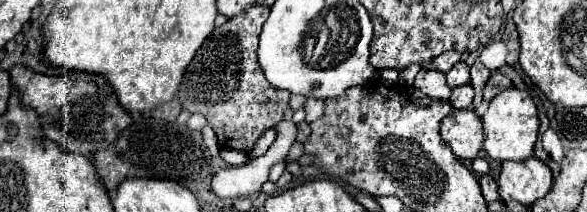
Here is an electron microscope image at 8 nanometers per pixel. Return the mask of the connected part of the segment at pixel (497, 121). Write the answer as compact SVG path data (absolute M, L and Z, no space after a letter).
M509 87L509 91L501 91L491 103L487 113L481 117L483 121L483 149L495 161L523 161L533 157L537 131L539 131L539 117L537 107L527 91Z

